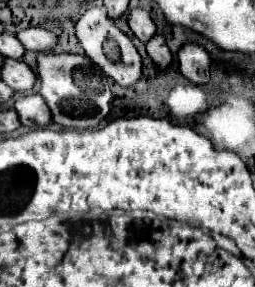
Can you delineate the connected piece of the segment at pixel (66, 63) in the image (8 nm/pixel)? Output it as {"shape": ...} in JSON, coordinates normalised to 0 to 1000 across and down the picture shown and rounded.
{"shape":[[[176,188],[145,195],[145,265],[161,279],[153,328],[176,341],[208,425],[247,446],[380,446],[435,383],[435,300],[443,279],[380,237],[325,188]]]}

